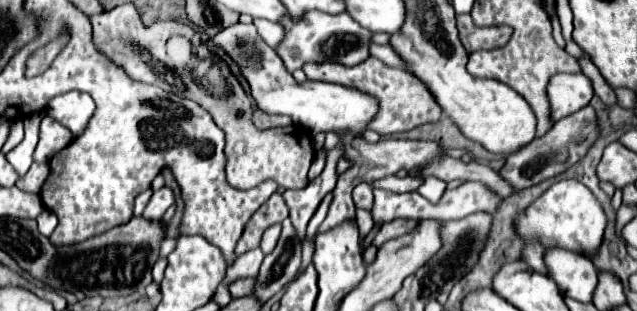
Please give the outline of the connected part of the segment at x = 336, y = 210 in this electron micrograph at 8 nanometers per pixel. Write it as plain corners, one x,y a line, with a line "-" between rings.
363,138
361,140
353,140
353,144
349,144
349,152
345,152
345,158
349,158
355,166
349,168
347,172
343,172
339,176
337,188
333,190
333,202
329,206
329,214
323,220
323,224
319,226
319,234
327,232
343,222
355,222
355,204
351,198
351,190
361,184
361,182
373,182
379,178
385,178
389,174
397,174
399,170
415,170
419,168
423,176
435,176
443,182
451,182
451,180
463,180
463,182
481,182
485,184
489,190
493,190
497,196
507,198
509,194
513,194
513,188
509,188
509,184
505,184
495,170
491,170
485,164
479,162
463,162
459,158
451,158
443,152
443,148
437,142
429,142
429,140
381,140
377,144
367,144

